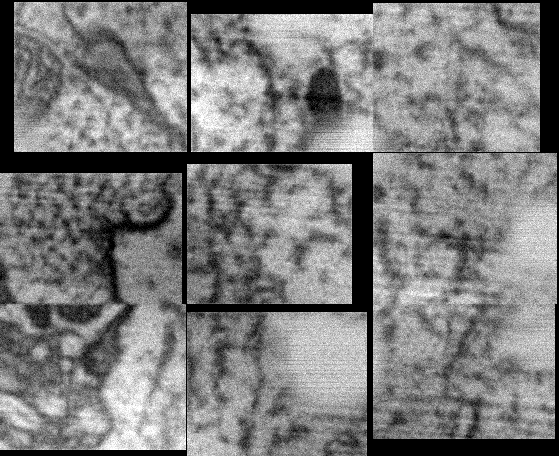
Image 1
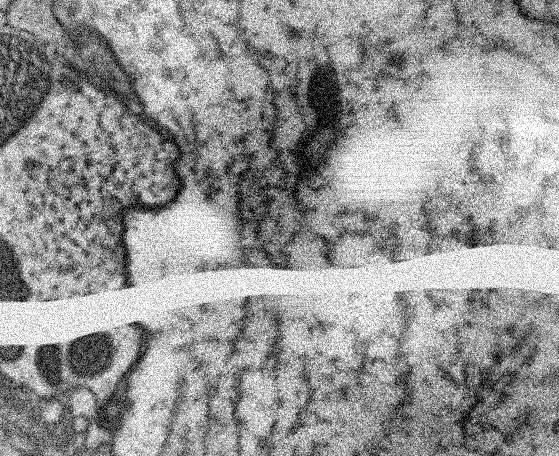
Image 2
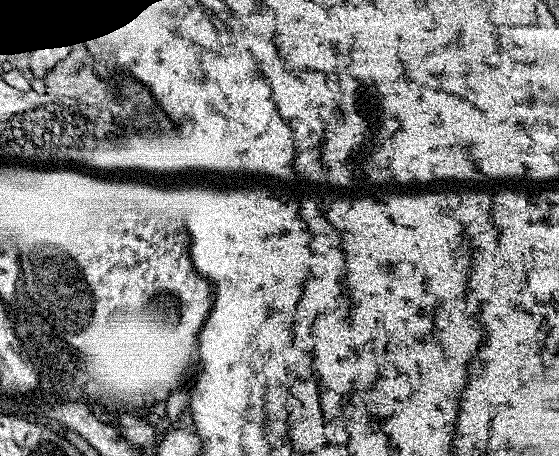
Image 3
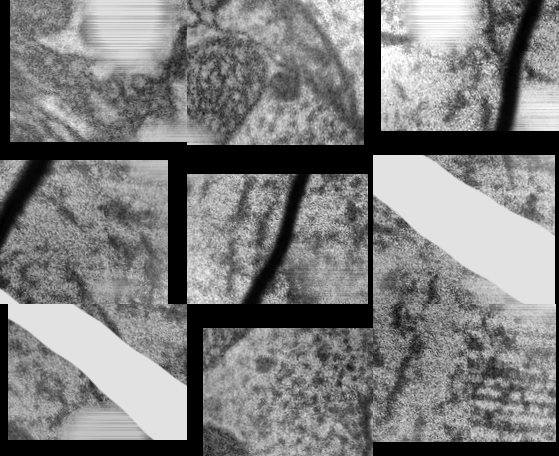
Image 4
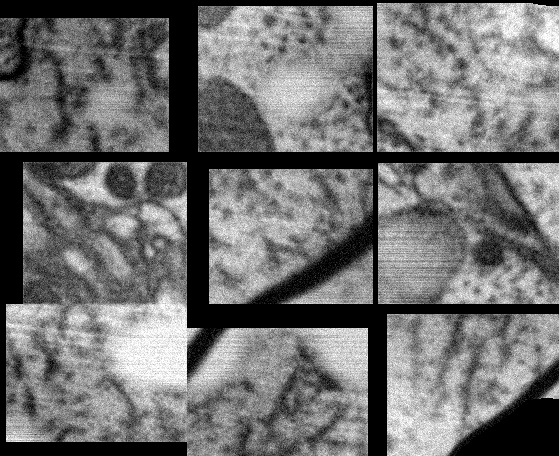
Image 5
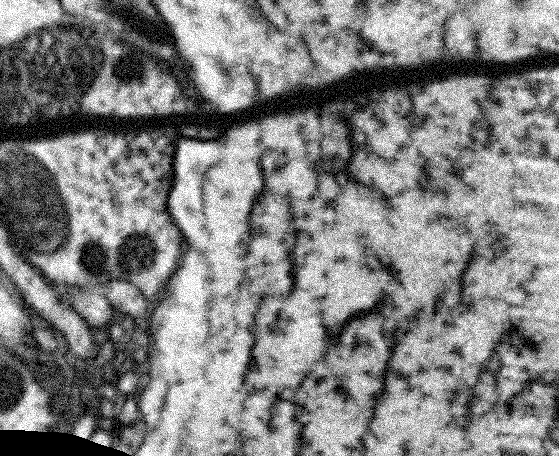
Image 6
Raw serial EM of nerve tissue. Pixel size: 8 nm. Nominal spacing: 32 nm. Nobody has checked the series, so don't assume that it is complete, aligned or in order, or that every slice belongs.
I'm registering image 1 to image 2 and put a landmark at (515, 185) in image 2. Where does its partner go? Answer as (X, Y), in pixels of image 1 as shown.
(507, 195)

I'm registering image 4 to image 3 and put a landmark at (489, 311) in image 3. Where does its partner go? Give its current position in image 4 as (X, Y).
(421, 325)

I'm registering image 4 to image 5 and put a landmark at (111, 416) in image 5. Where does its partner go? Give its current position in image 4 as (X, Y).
(69, 248)

